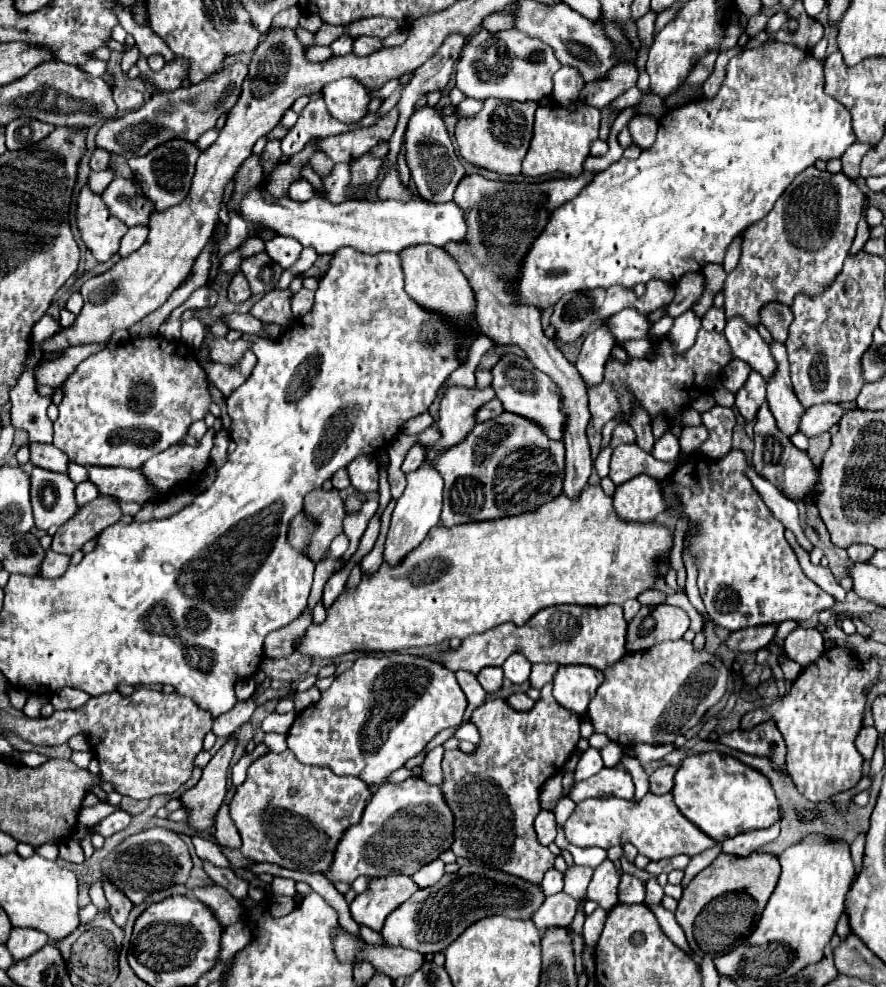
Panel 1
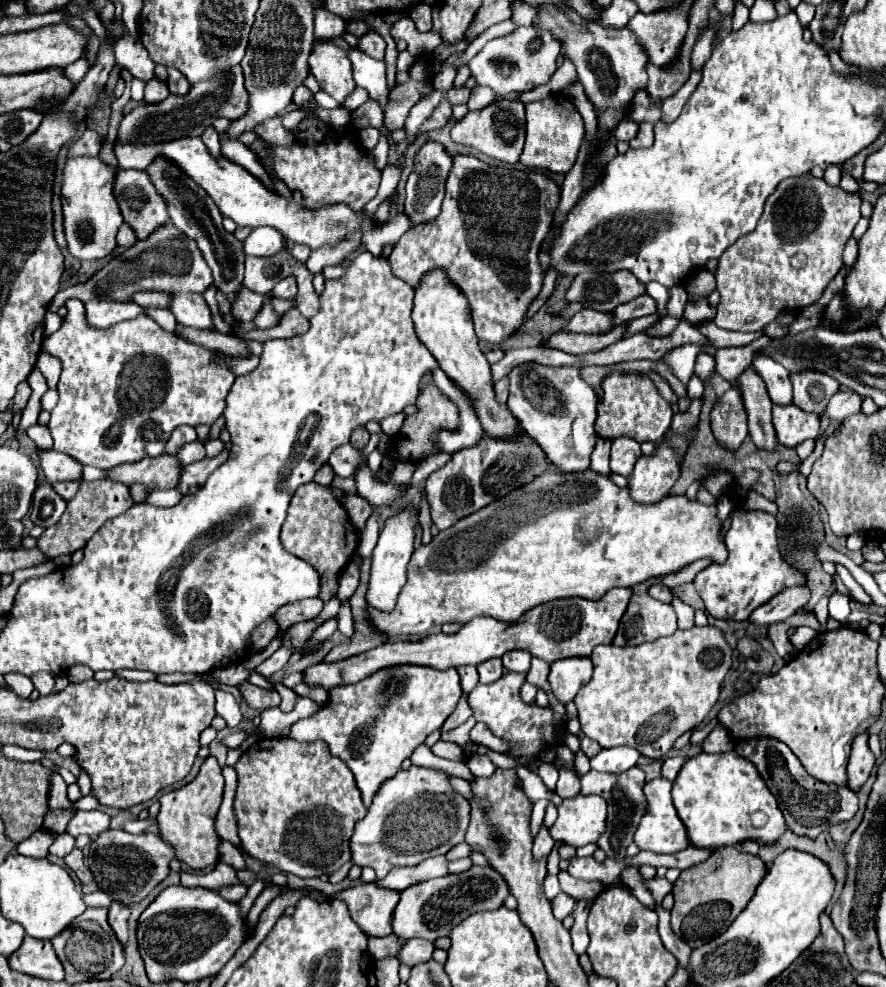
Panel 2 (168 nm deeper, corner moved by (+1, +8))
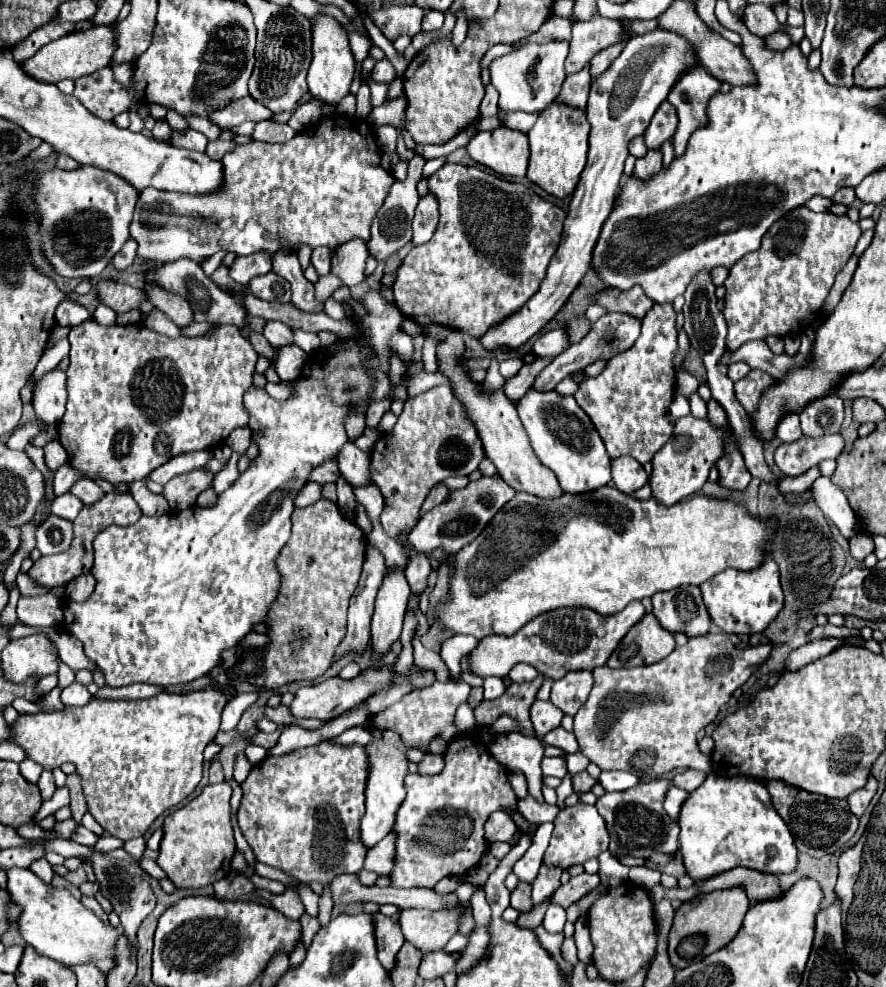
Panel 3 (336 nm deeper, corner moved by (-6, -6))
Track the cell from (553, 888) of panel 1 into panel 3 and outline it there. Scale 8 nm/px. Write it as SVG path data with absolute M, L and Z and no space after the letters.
M551 904L545 914L543 924L545 924L545 930L549 930L549 932L561 932L563 924L565 924L565 908Z

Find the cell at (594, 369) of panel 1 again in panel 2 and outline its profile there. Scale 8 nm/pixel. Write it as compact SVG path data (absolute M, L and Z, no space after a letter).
M522 364L508 374L508 408L520 420L520 428L544 450L550 464L562 472L588 470L596 444L596 398L592 386L586 384L578 372L578 366L546 368L540 364Z

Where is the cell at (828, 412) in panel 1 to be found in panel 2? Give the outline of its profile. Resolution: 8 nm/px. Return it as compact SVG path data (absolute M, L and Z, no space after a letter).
M838 390L832 398L830 398L830 404L826 408L826 414L832 416L832 420L840 422L852 414L858 414L860 412L860 406L862 406L862 396L852 392L852 390Z

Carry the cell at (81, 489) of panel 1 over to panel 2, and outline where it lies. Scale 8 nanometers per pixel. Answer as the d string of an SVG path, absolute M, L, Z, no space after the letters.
M54 482L54 484L52 484L54 492L56 492L58 496L62 496L66 502L74 498L74 494L78 492L78 486L80 486L80 482Z

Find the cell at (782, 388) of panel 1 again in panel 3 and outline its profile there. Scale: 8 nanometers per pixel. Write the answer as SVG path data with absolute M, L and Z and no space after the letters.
M841 434L809 438L801 436L797 442L781 444L775 450L775 464L785 476L801 476L825 458L837 458L843 450Z

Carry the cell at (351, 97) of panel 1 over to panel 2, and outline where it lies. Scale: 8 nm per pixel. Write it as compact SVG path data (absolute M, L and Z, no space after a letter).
M320 40L310 52L310 74L318 80L320 88L336 98L340 104L356 88L352 80L352 64L338 46L330 40Z

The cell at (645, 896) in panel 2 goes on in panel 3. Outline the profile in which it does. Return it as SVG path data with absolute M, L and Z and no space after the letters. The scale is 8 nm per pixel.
M655 778L651 782L641 782L635 788L623 790L623 792L605 792L601 798L597 798L597 812L605 818L607 830L611 836L609 852L621 860L625 856L633 858L649 858L653 852L673 852L679 848L677 836L679 836L679 824L673 822L661 802L665 798L665 792L669 790L667 778Z

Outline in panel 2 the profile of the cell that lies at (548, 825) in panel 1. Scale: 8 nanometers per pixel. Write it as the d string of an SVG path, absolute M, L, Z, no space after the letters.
M542 826L540 832L538 832L538 836L534 838L534 848L532 848L534 858L546 858L552 852L552 848L554 848L554 840L550 838L548 828Z

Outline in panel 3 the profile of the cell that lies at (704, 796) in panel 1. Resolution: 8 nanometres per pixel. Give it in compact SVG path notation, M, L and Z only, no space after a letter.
M709 774L683 802L679 826L679 850L683 854L687 874L693 880L711 878L713 874L721 874L735 866L771 874L795 870L797 848L793 844L793 836L773 808L769 792L755 778L721 778L717 774Z

